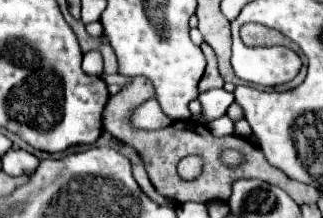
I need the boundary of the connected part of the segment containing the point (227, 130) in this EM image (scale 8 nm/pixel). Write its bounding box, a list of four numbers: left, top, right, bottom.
[207,115,233,137]

